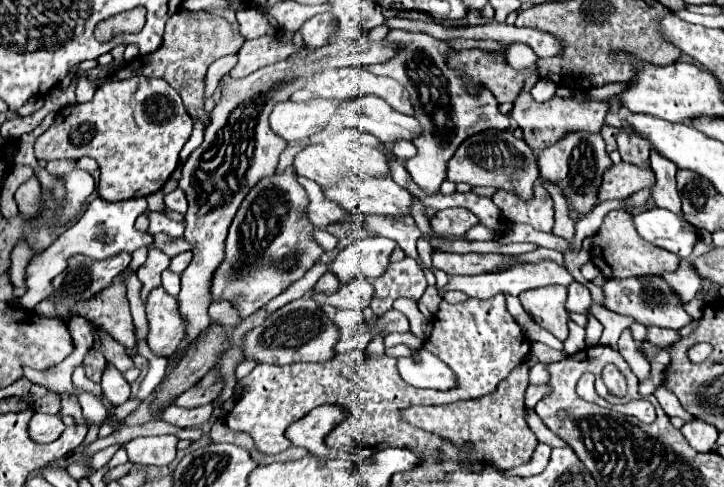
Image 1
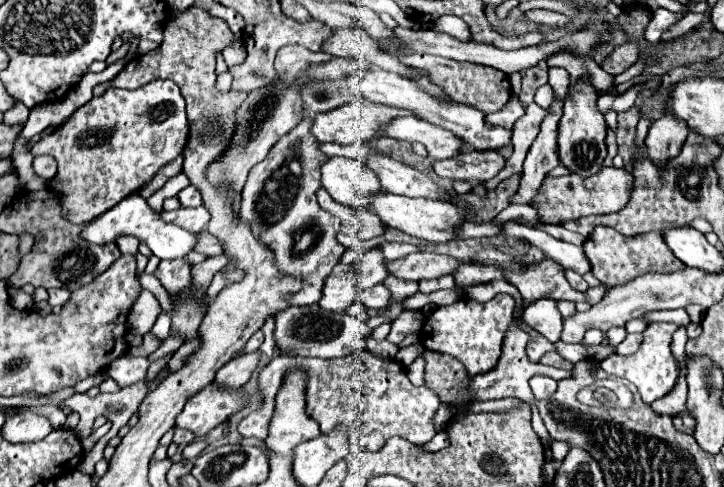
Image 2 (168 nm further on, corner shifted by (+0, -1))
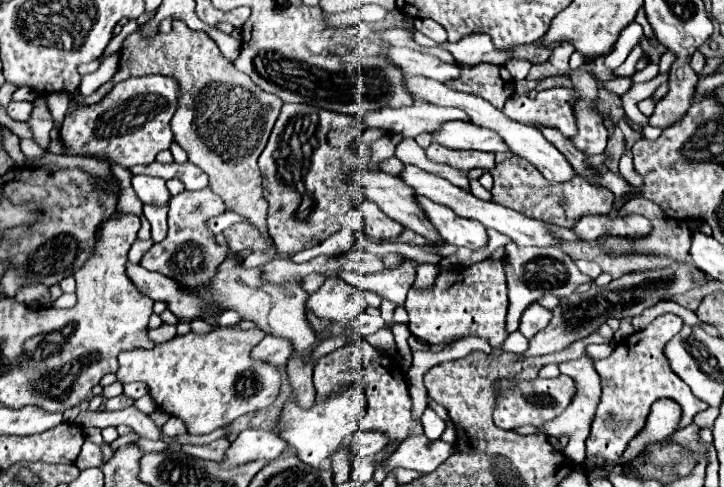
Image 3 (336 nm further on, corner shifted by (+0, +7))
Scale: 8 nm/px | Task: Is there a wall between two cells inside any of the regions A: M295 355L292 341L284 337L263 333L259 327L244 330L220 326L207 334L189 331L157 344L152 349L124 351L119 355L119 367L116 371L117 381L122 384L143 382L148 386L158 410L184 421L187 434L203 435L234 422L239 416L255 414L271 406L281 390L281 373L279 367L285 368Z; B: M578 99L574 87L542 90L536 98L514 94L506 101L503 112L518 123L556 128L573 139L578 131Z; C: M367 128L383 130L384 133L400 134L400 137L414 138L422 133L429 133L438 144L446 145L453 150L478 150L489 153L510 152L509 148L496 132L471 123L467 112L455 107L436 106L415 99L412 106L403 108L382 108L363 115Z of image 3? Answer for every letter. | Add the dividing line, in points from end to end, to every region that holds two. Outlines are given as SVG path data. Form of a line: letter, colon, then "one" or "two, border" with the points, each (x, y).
A: two, border (264, 334), (250, 354), (255, 358), (265, 360), (278, 367)
B: one
C: two, border (470, 123), (459, 119), (447, 121), (438, 130), (430, 134)

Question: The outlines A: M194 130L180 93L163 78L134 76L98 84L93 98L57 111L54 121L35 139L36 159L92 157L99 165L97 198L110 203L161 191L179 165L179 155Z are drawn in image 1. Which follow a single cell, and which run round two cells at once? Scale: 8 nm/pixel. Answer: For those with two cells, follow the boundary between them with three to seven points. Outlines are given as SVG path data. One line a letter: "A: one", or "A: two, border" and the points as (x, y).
A: one

